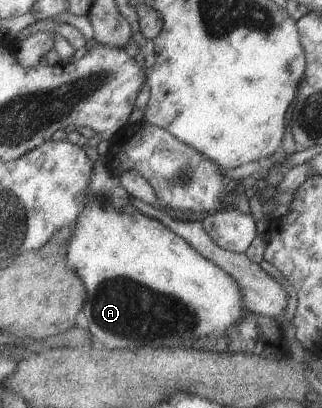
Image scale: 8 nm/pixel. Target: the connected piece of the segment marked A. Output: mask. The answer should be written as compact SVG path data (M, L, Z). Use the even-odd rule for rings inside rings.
M100 156L93 162L85 203L71 226L65 252L67 265L85 288L81 311L94 342L104 349L184 346L186 339L230 330L246 311L236 283L223 270L200 256L183 238L135 209L118 176L108 170L106 162L106 157Z

